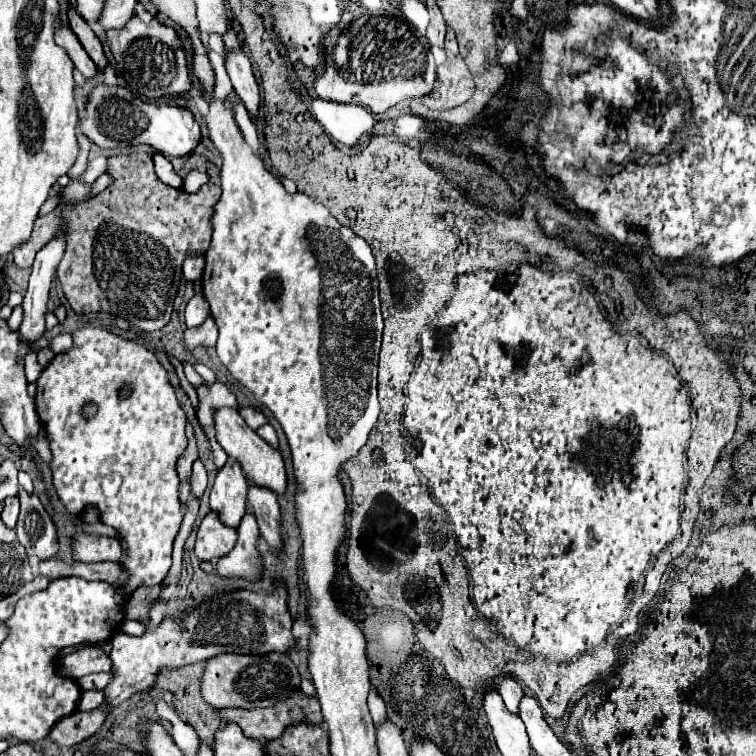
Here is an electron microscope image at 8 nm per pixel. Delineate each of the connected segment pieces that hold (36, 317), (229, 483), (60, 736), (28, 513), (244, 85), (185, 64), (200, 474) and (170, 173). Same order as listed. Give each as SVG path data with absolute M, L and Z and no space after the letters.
M65 226L57 230L57 234L37 252L33 272L29 278L29 288L23 298L23 322L19 326L21 342L33 344L45 332L45 314L49 302L51 282L57 272L57 262L61 262L65 254Z
M233 458L227 460L227 464L217 472L213 490L211 490L211 510L219 512L221 522L227 526L239 526L243 514L245 514L245 474L241 470L239 462L233 462Z
M95 708L91 712L73 712L65 718L61 718L49 732L49 738L53 742L57 742L59 746L73 746L73 744L79 744L83 742L85 738L93 736L103 720L105 720L107 712L101 710L101 708Z
M19 488L21 512L17 522L17 538L25 546L29 556L37 556L39 560L49 560L57 554L57 528L47 514L45 506L37 498L37 494L25 492Z
M227 52L227 74L231 78L231 84L237 92L237 96L241 98L241 102L245 104L245 108L249 110L249 114L253 118L259 116L259 108L261 108L261 88L259 82L253 74L251 62L243 52Z
M133 16L121 30L107 30L107 44L117 62L117 76L137 94L153 100L167 94L183 94L191 90L193 78L189 72L189 60L181 40L171 26L157 22L143 22Z
M197 459L192 468L191 476L191 495L194 498L201 499L206 490L208 482L207 471L202 462Z
M155 152L151 158L153 158L155 172L157 172L159 180L165 182L165 184L169 184L169 186L173 186L173 188L181 188L181 182L183 182L183 180L181 180L181 176L173 170L171 162L169 162L165 156L161 156L161 152Z

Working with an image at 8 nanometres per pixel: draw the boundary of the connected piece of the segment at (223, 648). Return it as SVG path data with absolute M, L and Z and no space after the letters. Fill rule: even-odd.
M279 584L277 592L271 596L257 592L233 592L227 596L213 598L189 616L165 618L155 630L147 630L141 638L121 632L113 636L113 650L109 654L113 662L111 668L113 682L109 682L109 686L103 690L105 694L103 708L111 712L133 692L151 688L155 684L155 674L165 666L185 666L225 652L231 654L267 654L275 650L287 652L291 646L295 646L291 626L293 620L287 612L287 592L285 586ZM191 646L201 646L205 648L205 652L201 652L201 656L191 656Z

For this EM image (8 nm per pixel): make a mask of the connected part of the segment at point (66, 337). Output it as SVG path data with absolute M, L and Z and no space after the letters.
M59 334L51 340L51 350L55 354L61 354L61 352L69 352L73 348L73 336L71 334Z

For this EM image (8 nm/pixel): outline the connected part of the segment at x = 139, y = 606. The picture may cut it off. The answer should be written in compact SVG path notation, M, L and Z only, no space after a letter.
M157 584L157 586L139 586L131 596L129 600L125 602L125 608L123 608L123 622L127 620L137 620L141 624L147 624L149 622L149 612L153 608L153 604L159 600L157 596L163 592L163 584Z

